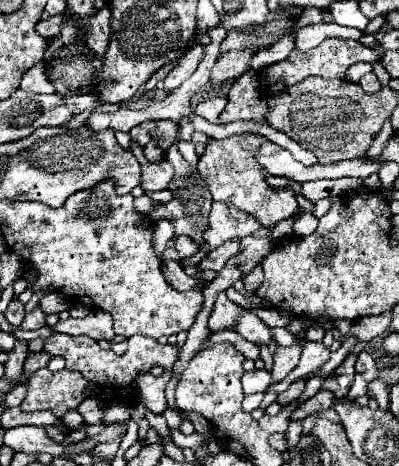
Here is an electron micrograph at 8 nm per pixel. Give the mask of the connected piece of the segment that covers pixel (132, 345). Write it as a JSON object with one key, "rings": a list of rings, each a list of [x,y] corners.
{"rings":[[[51,334],[45,340],[45,350],[53,356],[63,356],[67,362],[67,370],[79,370],[89,382],[101,384],[105,380],[111,380],[111,394],[119,400],[131,400],[133,386],[135,386],[135,376],[149,372],[153,366],[161,366],[165,370],[171,370],[175,360],[177,360],[177,346],[169,344],[159,344],[155,338],[145,338],[145,336],[131,336],[129,338],[129,350],[123,356],[117,356],[113,350],[103,350],[97,348],[97,342],[89,336],[67,336],[67,334]]]}

